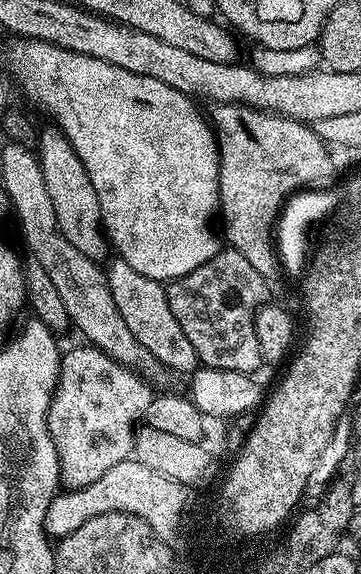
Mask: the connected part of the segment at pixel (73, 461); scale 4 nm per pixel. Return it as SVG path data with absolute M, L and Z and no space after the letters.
M83 346L61 354L60 372L48 410L48 431L58 451L60 482L68 489L90 485L110 465L129 459L134 432L154 394L151 382L96 347Z

